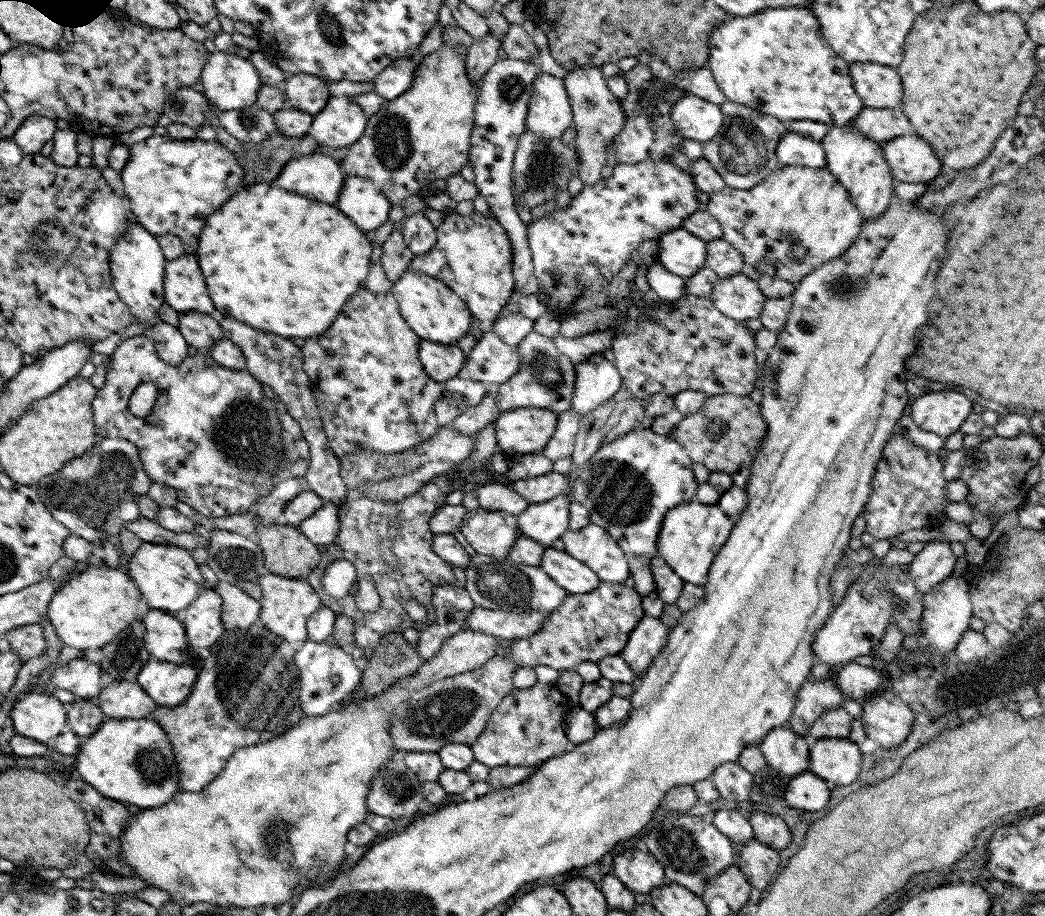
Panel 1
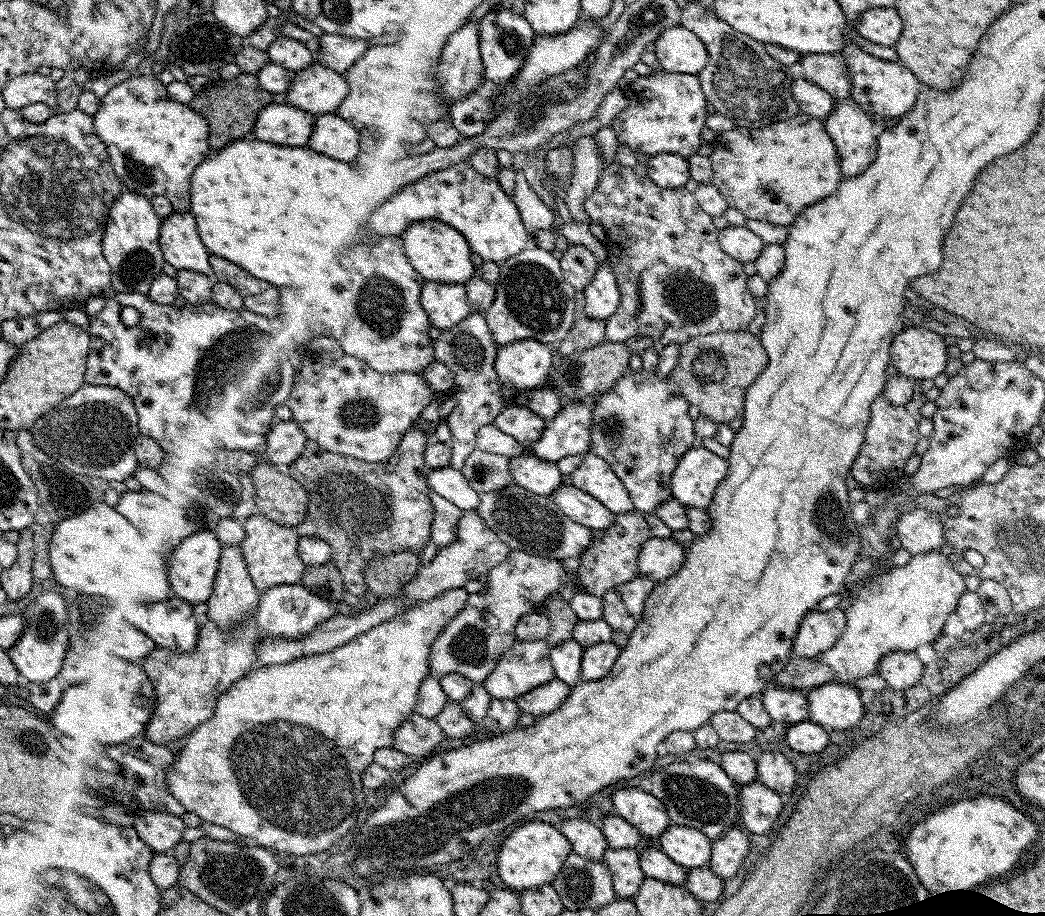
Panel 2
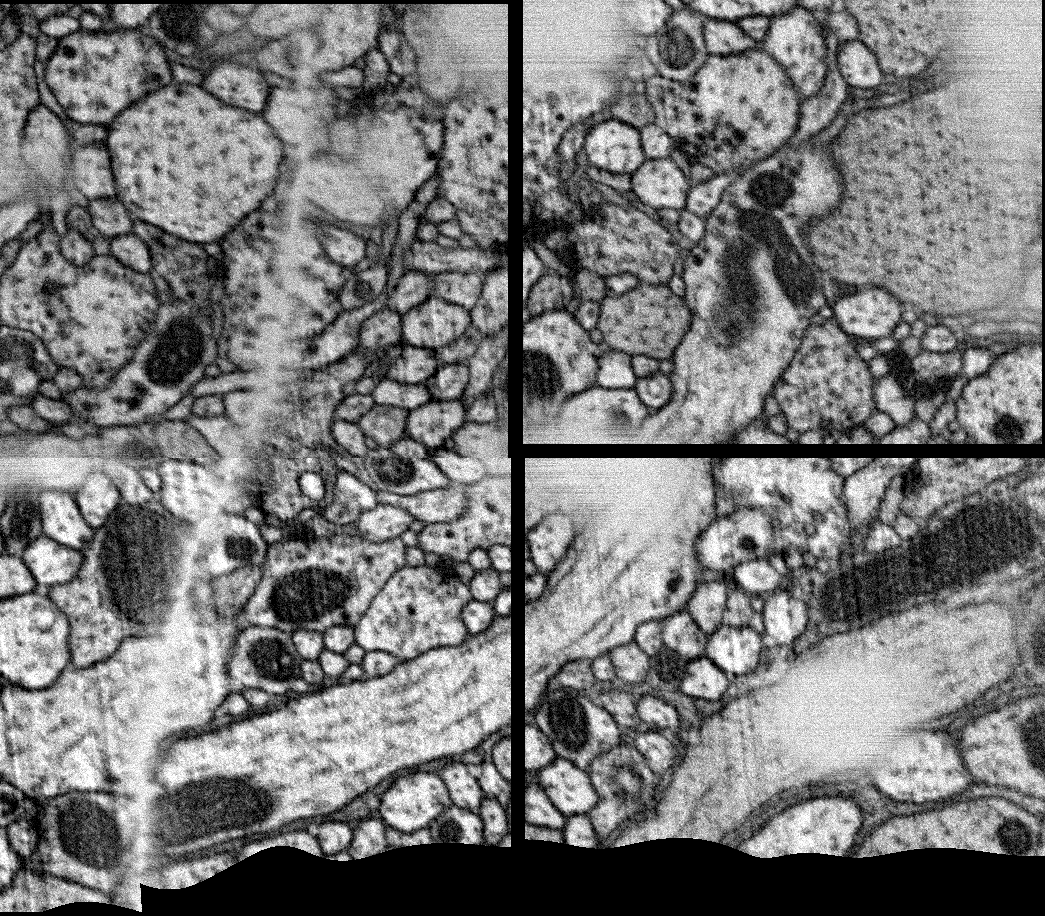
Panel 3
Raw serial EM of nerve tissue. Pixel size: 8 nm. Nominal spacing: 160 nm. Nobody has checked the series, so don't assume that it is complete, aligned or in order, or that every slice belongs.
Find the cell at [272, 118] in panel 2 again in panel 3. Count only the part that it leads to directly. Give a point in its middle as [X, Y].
[241, 86]

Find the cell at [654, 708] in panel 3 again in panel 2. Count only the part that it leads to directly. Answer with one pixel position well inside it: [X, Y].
[774, 772]

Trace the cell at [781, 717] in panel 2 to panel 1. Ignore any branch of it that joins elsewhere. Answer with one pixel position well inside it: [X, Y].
[788, 753]

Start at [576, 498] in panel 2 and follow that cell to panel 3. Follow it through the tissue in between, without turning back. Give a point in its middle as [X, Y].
[459, 465]

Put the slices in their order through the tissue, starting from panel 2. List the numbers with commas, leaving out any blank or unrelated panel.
2, 1, 3

